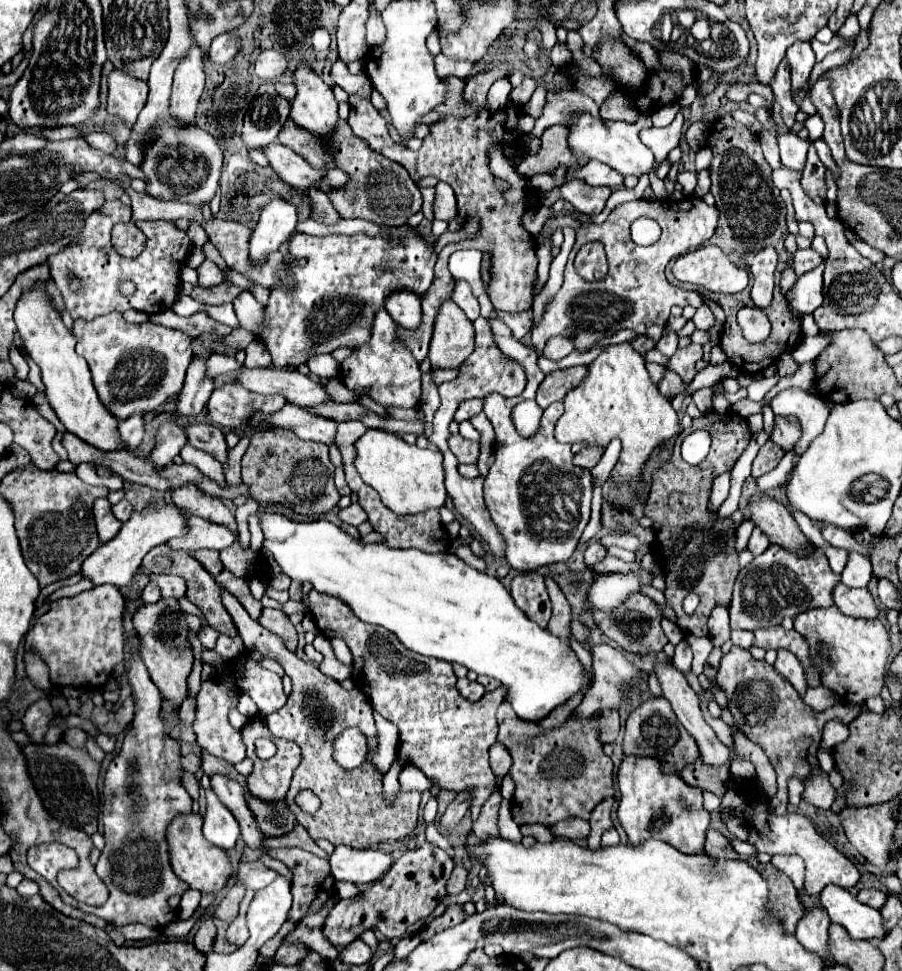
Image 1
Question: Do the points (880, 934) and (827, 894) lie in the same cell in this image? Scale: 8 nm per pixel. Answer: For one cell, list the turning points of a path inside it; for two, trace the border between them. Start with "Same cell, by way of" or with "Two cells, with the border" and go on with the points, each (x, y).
Same cell, by way of (834, 897)

